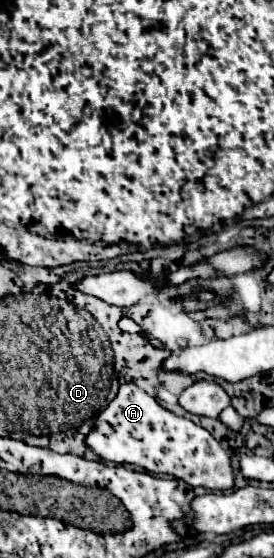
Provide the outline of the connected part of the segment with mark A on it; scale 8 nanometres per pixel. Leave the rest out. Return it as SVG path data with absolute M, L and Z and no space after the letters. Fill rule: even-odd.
M135 383L119 387L115 399L99 413L85 443L105 461L139 465L149 473L171 475L191 487L205 487L211 491L227 491L235 487L229 453L225 453L203 427L163 409Z

